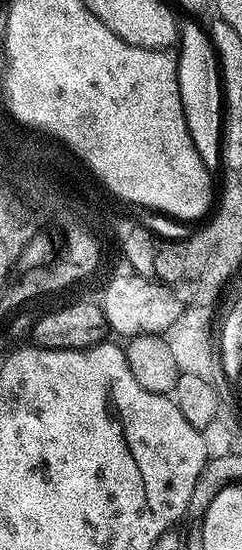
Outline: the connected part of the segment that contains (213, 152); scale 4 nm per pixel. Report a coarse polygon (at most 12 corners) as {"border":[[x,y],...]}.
{"border":[[180,26],[178,88],[207,170],[222,152],[222,82],[208,32]]}

